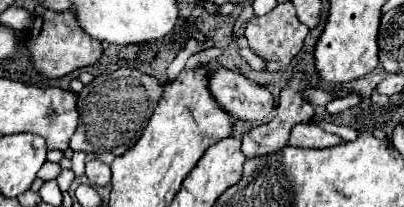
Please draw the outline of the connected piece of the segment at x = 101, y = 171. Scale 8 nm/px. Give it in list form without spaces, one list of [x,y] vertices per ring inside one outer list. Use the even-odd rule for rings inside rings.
[[[89,160],[85,166],[85,176],[91,180],[91,184],[105,186],[111,182],[111,168],[101,160]]]

